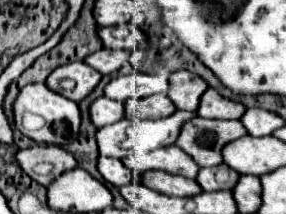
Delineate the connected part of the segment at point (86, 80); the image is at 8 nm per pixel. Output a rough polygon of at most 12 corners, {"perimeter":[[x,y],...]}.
{"perimeter":[[72,62],[48,76],[50,90],[60,92],[60,80],[74,80],[74,90],[62,90],[80,102],[98,86],[102,74],[86,62]]}

